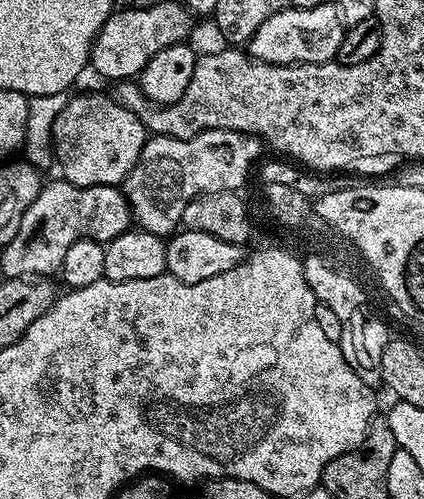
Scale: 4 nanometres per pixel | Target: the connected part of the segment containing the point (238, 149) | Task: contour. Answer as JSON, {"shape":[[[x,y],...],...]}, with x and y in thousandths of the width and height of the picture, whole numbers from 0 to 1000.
{"shape":[[[509,257],[460,269],[460,277],[403,277],[401,273],[354,271],[342,283],[328,313],[328,325],[297,349],[290,383],[311,439],[335,465],[354,465],[382,477],[396,477],[420,463],[432,421],[462,393],[483,393],[491,385],[559,385],[578,369],[587,353],[587,335],[618,319],[618,283],[601,273],[583,273],[575,265],[547,265],[533,257]]]}

